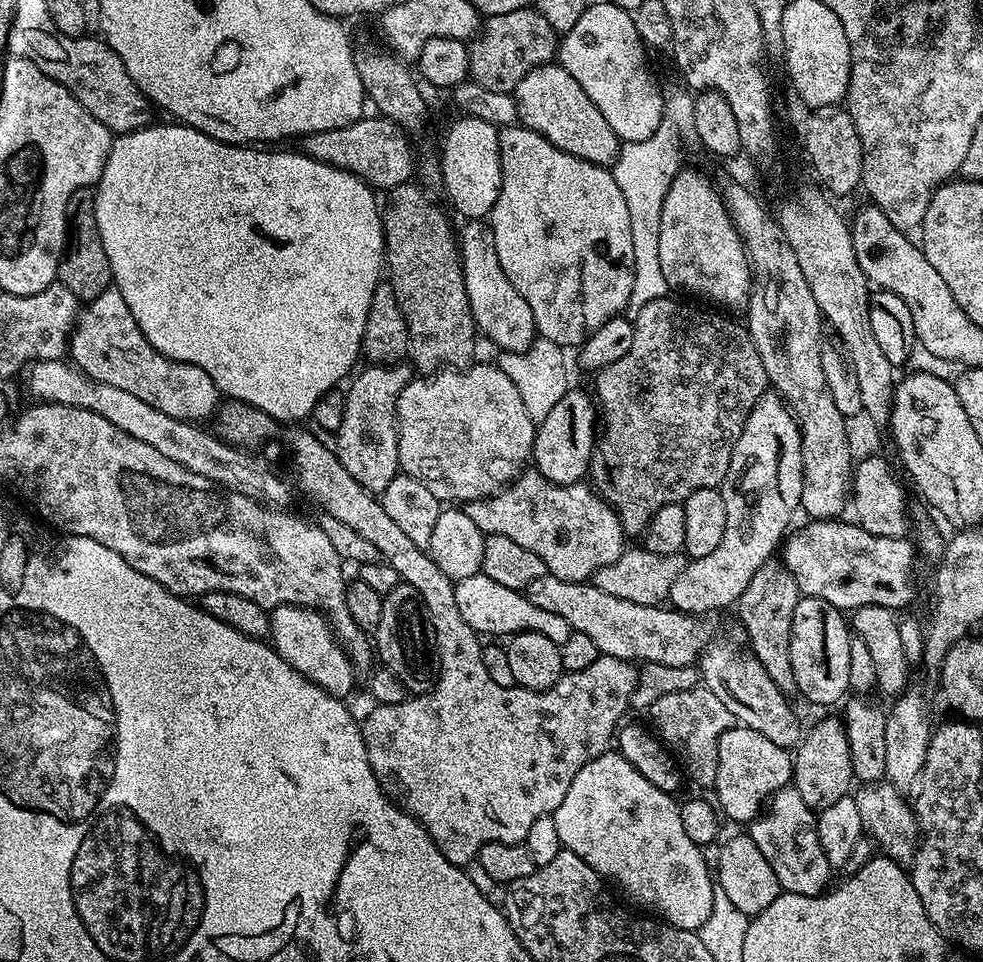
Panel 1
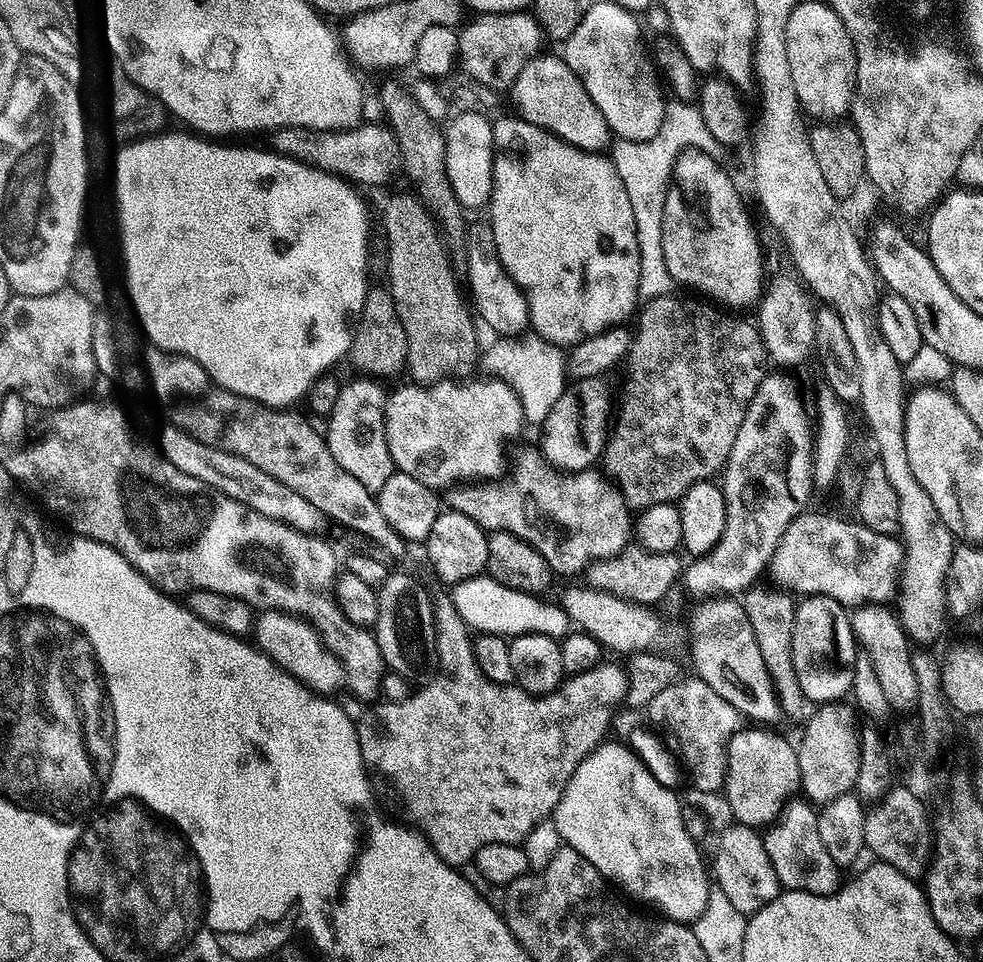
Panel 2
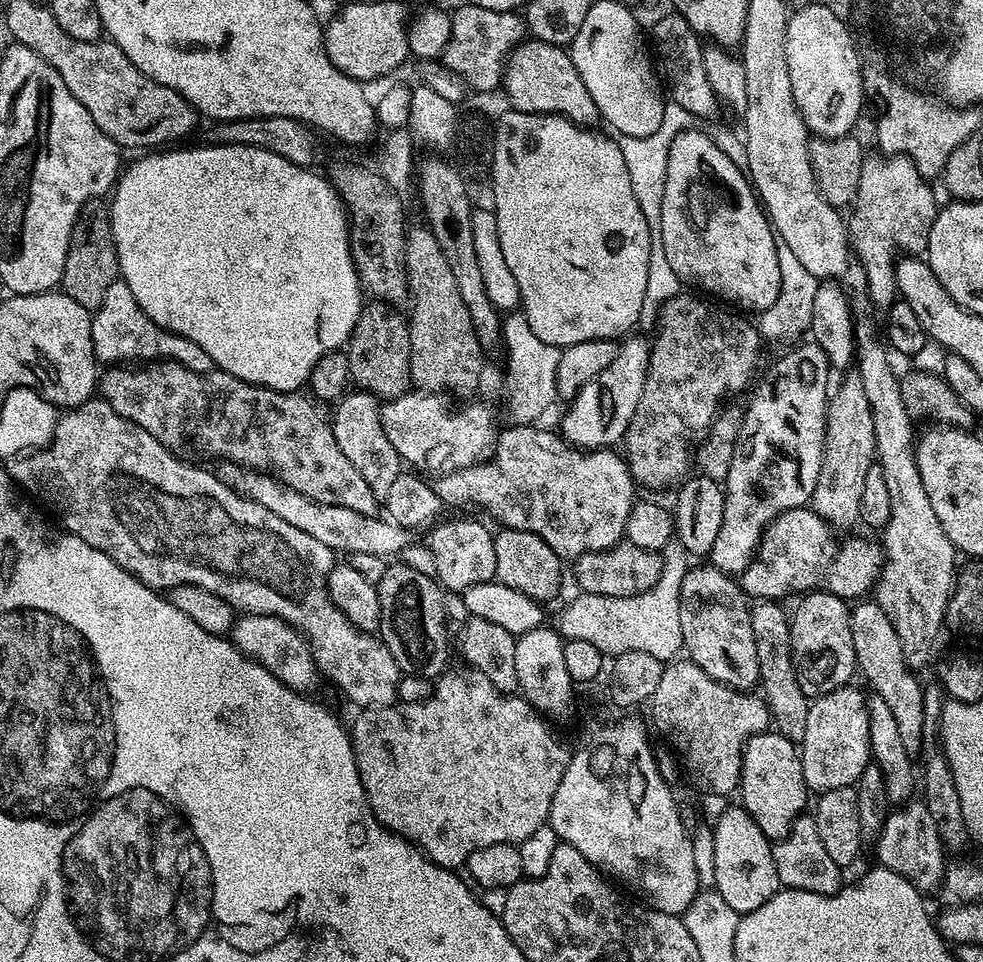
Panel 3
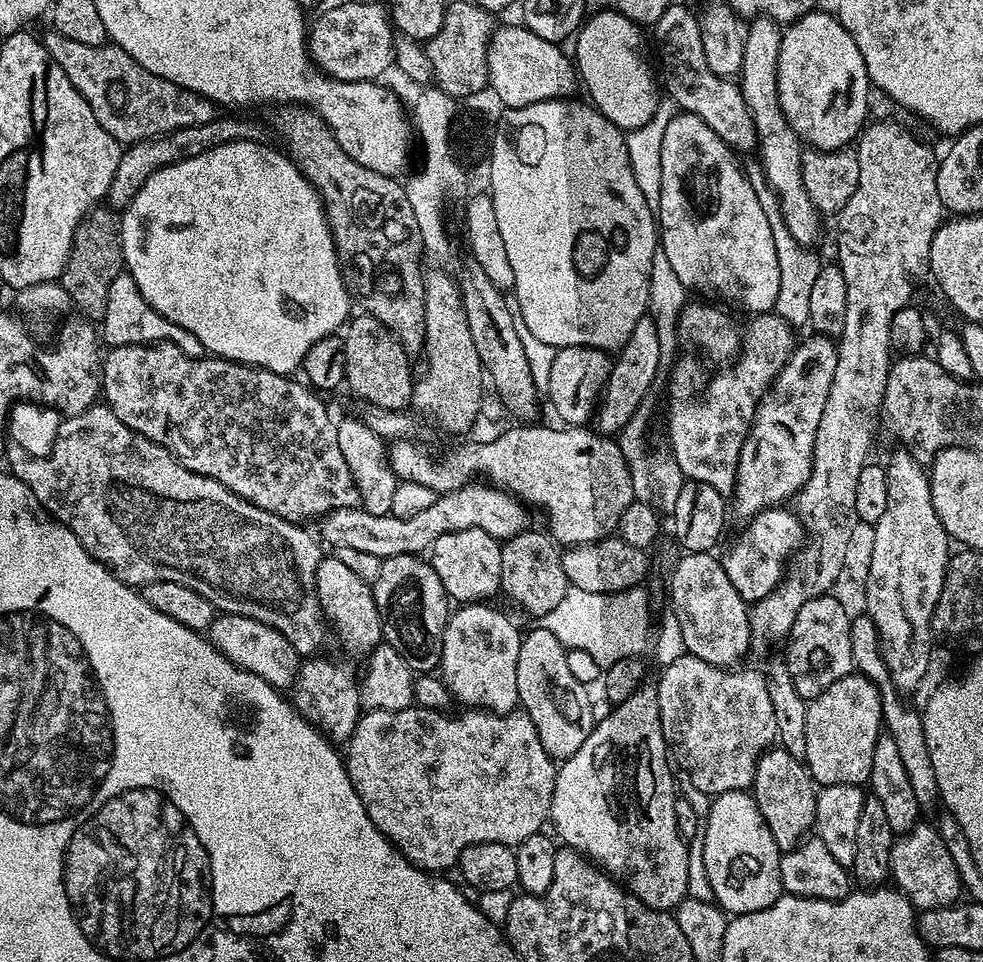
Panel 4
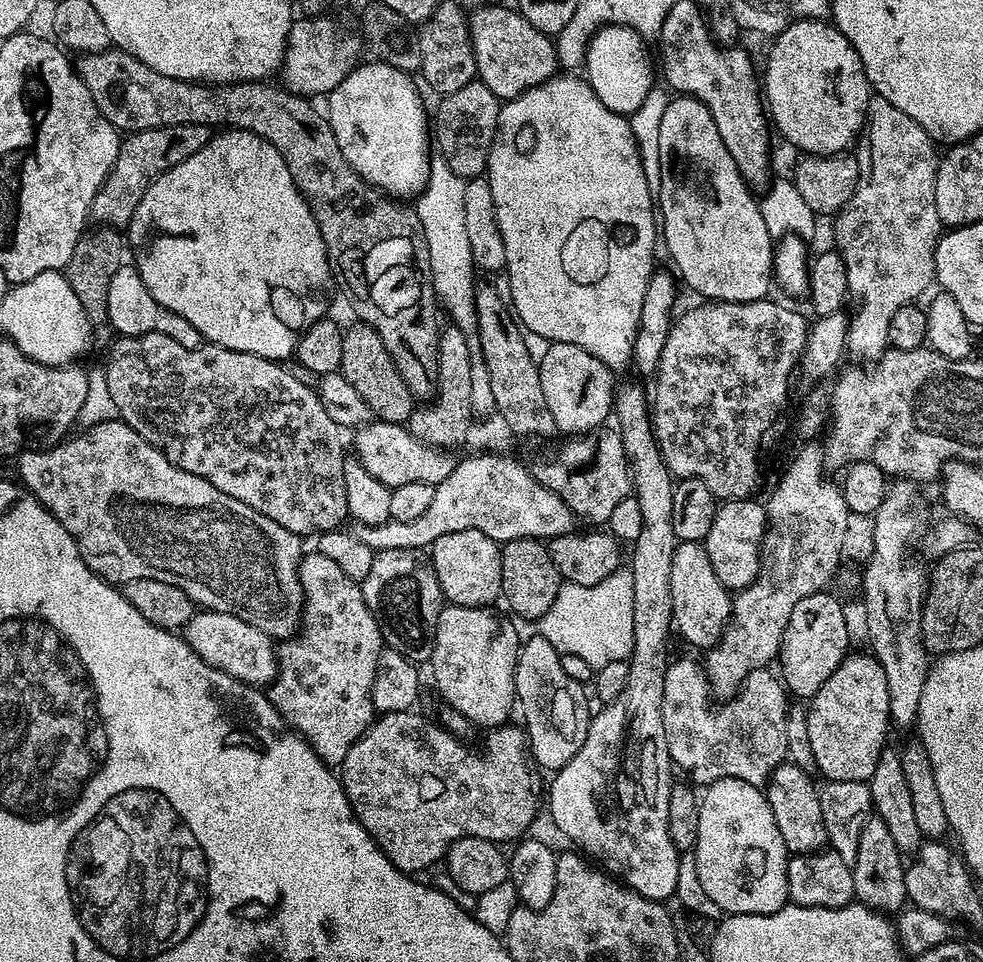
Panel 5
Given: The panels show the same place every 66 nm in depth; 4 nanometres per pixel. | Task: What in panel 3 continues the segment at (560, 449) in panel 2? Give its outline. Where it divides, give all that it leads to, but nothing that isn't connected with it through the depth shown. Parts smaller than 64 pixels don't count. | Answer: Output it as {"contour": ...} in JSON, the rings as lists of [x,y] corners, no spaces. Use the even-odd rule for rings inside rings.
{"contour":[[[629,334],[617,343],[614,362],[610,362],[610,366],[606,366],[606,370],[602,370],[602,374],[598,374],[590,382],[586,382],[586,386],[582,390],[578,390],[575,398],[565,407],[568,409],[565,410],[564,417],[560,420],[558,432],[572,447],[581,450],[608,450],[623,441],[624,431],[628,428],[630,418],[634,416],[634,410],[638,408],[638,398],[642,396],[642,386],[646,384],[646,370],[652,349],[647,335],[645,337],[636,335]]]}

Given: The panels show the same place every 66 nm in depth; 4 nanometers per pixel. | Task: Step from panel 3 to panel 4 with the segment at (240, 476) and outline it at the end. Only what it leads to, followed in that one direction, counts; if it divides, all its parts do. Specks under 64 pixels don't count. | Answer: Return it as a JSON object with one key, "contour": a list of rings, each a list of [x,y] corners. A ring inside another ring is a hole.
{"contour":[[[469,482],[453,492],[439,493],[434,506],[414,514],[414,518],[398,518],[391,514],[379,516],[359,506],[338,506],[319,521],[318,536],[325,545],[332,544],[333,549],[350,546],[350,550],[363,550],[381,558],[398,554],[414,556],[427,553],[442,534],[454,530],[477,528],[486,530],[486,534],[498,541],[509,540],[529,527],[527,511],[529,509],[513,493],[487,482]]]}

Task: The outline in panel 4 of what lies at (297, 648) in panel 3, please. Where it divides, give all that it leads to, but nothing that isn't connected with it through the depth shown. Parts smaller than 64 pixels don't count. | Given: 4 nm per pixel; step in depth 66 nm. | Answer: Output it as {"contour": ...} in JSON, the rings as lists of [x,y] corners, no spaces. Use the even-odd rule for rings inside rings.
{"contour":[[[227,614],[217,615],[208,627],[206,636],[227,660],[234,662],[234,666],[242,670],[250,670],[250,674],[258,674],[275,688],[291,689],[292,683],[295,682],[300,672],[302,658],[294,650],[294,646],[290,646],[290,642],[286,642],[286,638],[278,634],[278,630],[254,618]]]}

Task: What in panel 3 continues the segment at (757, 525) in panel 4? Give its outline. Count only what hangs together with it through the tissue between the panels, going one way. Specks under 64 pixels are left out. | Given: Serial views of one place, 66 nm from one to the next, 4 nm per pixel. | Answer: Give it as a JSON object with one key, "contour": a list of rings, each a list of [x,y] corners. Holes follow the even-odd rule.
{"contour":[[[808,506],[786,510],[778,518],[774,518],[764,531],[760,547],[756,549],[756,556],[748,563],[748,569],[739,573],[738,583],[745,597],[753,601],[780,602],[785,599],[783,596],[788,596],[791,592],[807,594],[813,590],[824,589],[833,592],[845,602],[856,602],[867,597],[875,589],[880,571],[884,569],[883,547],[879,543],[871,544],[868,540],[844,540],[839,544],[838,541],[832,540],[832,536],[833,528]]]}

